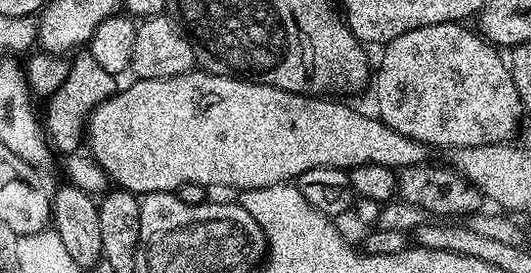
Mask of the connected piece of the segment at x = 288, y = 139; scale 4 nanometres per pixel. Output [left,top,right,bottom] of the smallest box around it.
[85,70,433,194]

